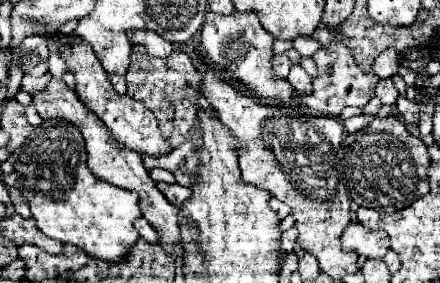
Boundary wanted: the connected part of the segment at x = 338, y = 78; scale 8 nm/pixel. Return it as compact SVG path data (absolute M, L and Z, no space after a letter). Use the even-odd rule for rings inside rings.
M345 45L321 47L313 55L313 61L317 63L317 69L319 69L319 75L313 79L313 91L299 95L299 101L309 109L319 111L321 115L327 115L327 117L337 117L345 107L363 107L373 97L373 89L379 77L375 73L363 71L353 61L353 53L349 53Z

